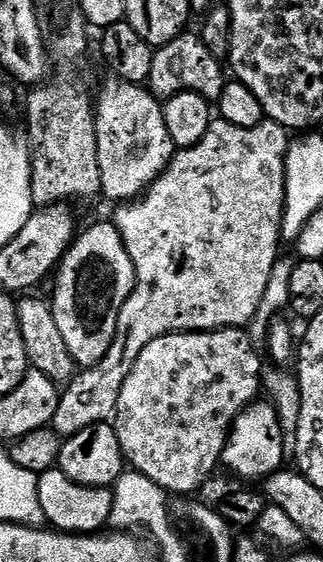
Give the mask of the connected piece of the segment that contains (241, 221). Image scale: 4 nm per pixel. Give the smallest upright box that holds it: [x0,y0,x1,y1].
[52,119,290,436]

